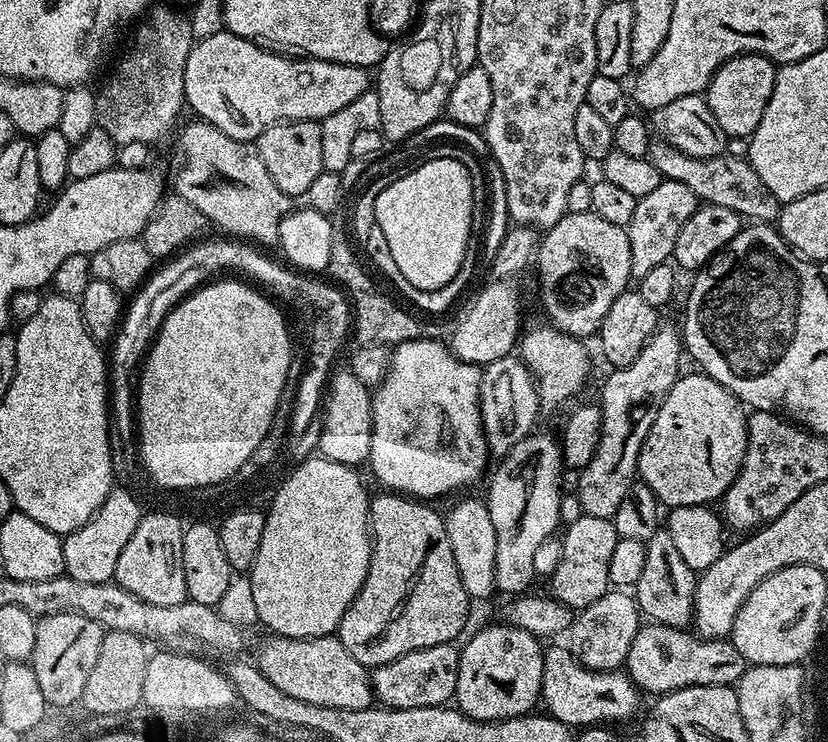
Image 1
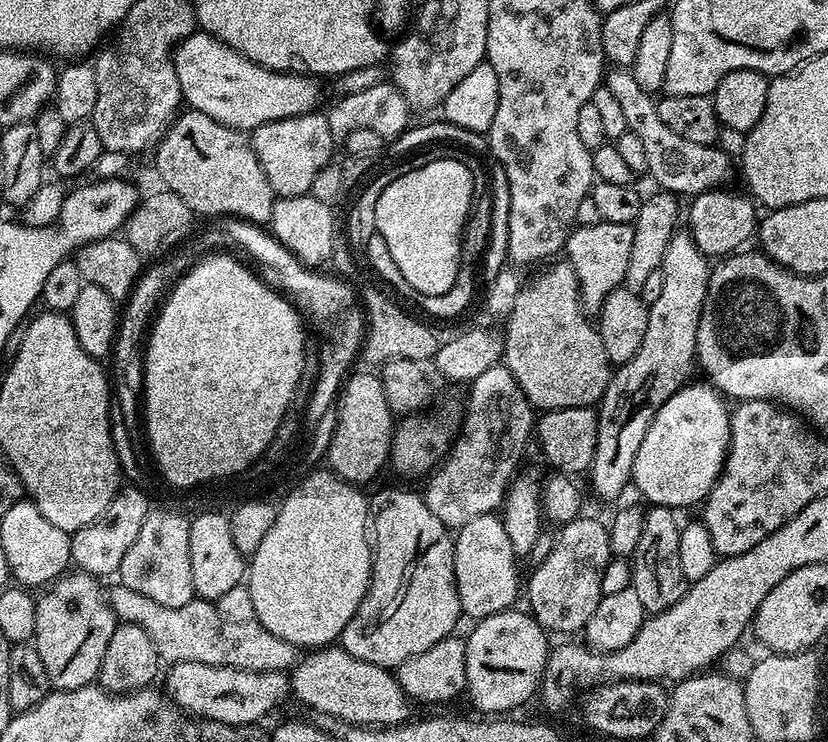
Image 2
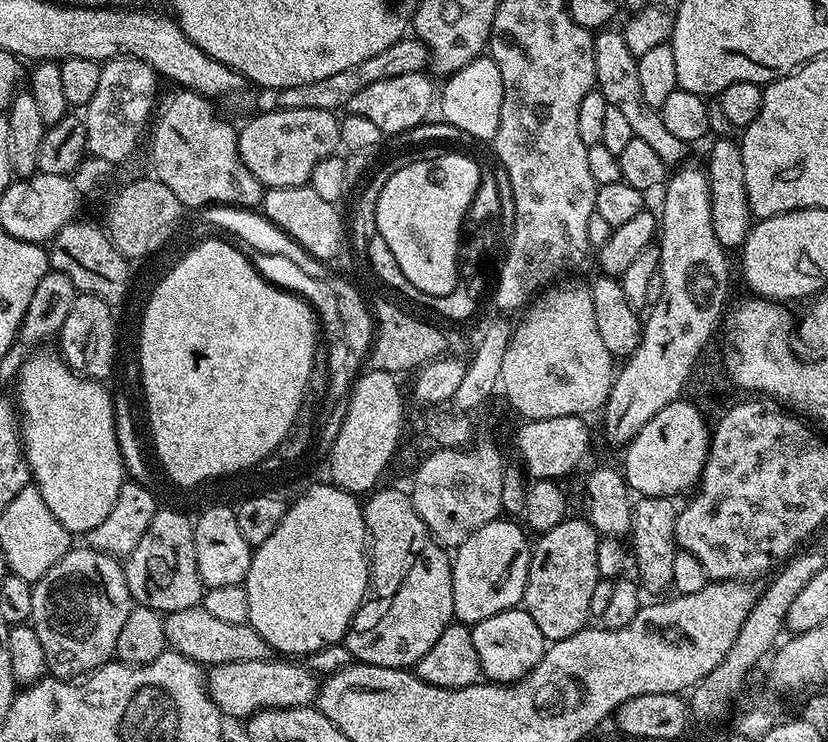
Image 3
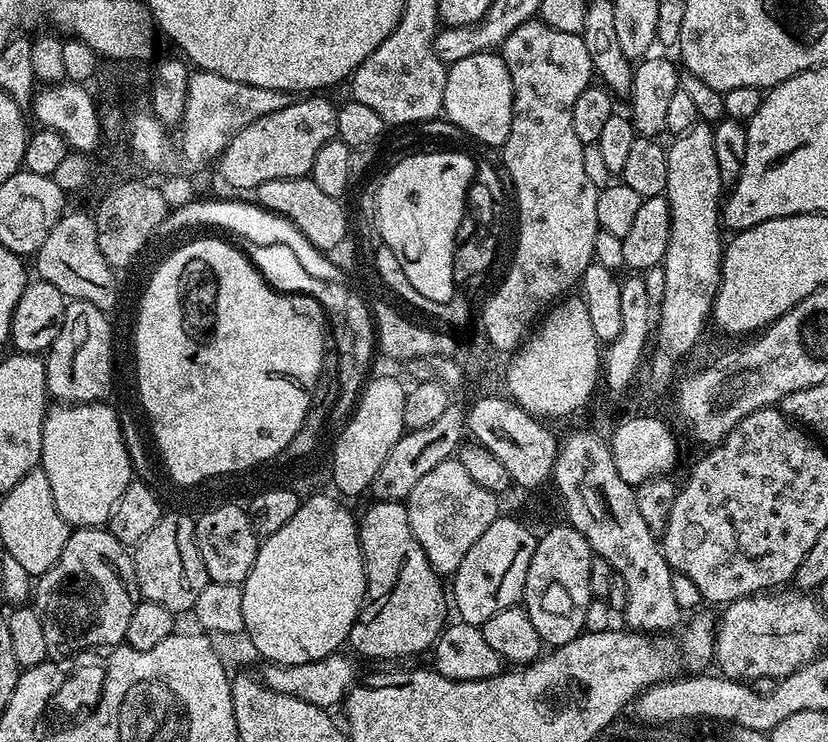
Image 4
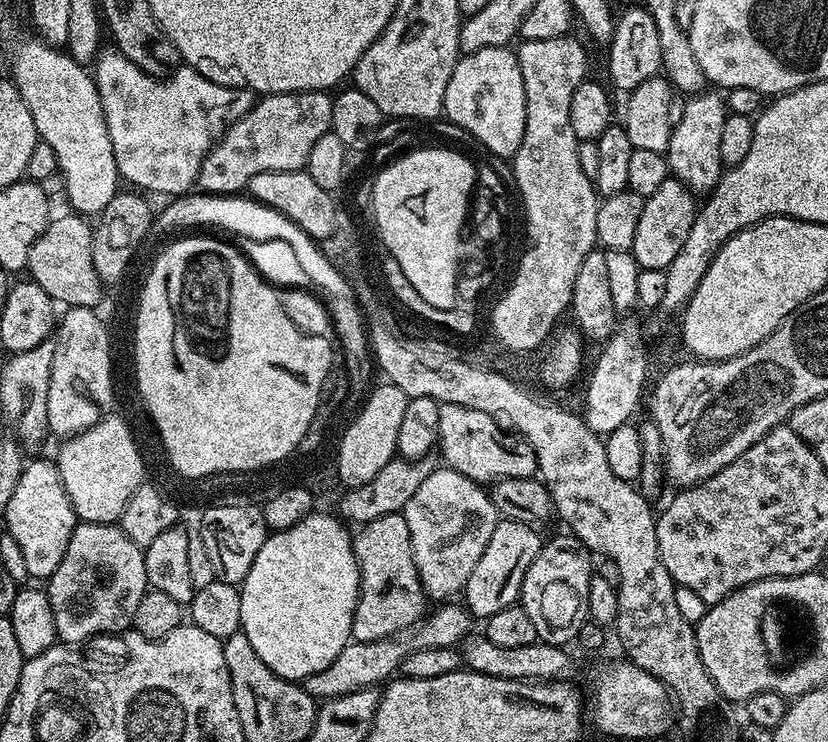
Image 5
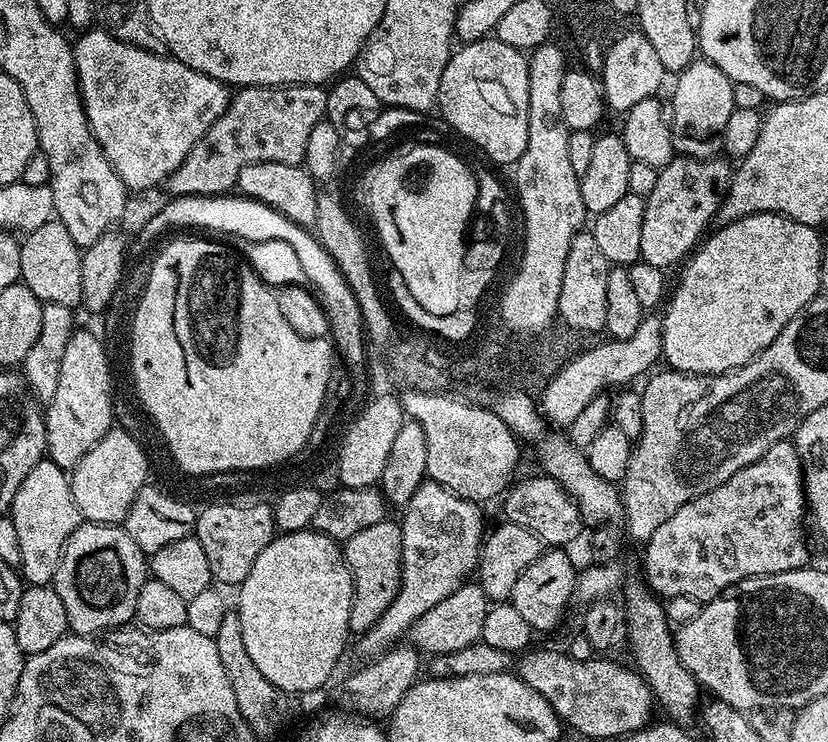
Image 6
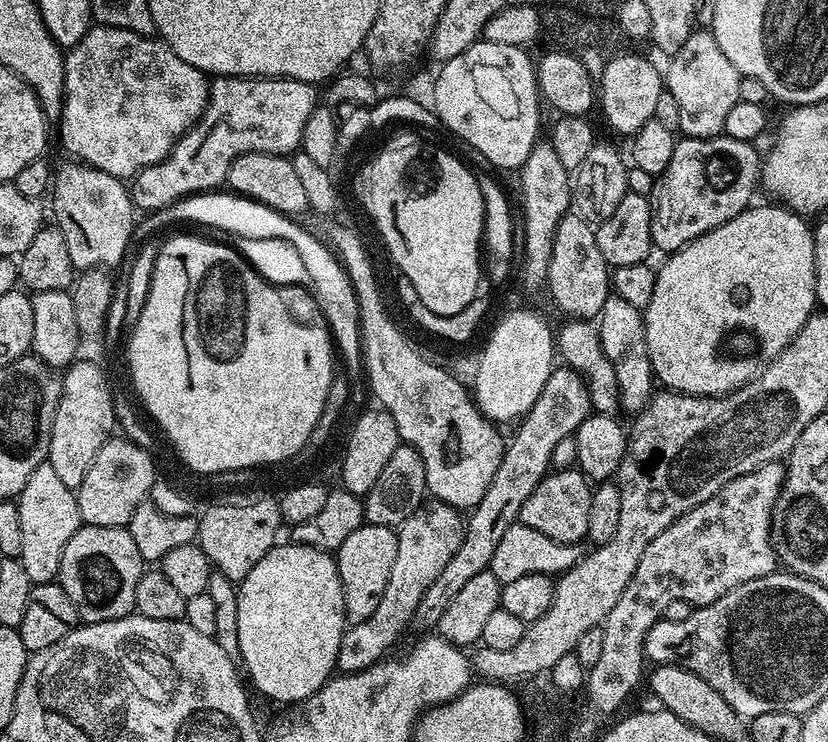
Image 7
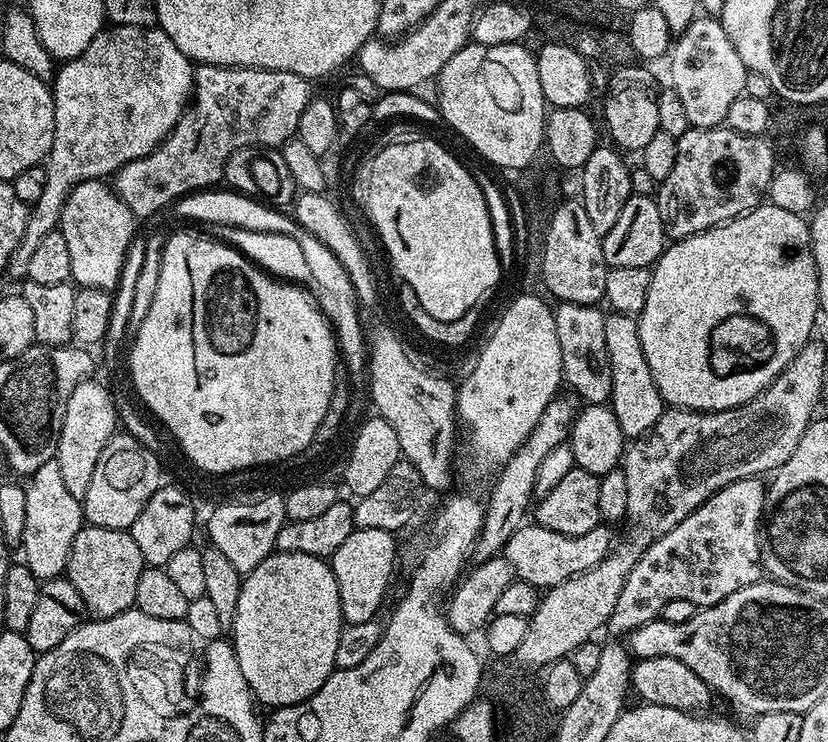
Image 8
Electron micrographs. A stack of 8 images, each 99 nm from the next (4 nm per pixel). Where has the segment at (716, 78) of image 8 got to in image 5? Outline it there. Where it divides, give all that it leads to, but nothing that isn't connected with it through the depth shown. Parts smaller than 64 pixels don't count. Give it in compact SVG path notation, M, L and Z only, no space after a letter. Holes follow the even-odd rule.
M703 90L689 95L684 100L682 122L672 125L666 153L668 170L693 194L711 192L712 187L720 181L720 177L725 171L726 166L722 162L722 149L718 146L722 143L722 122L726 122L729 114L725 97L719 91Z

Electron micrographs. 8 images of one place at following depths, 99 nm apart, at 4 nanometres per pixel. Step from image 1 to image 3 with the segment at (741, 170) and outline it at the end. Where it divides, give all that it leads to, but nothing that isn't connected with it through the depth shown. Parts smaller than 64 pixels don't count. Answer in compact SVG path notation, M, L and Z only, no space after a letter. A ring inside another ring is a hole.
M605 26L593 35L592 41L594 42L594 74L597 91L606 98L609 107L625 115L633 136L638 136L644 142L649 143L667 167L681 165L687 159L685 156L689 145L687 141L671 134L662 123L659 109L646 102L638 79L638 66L636 65L638 57L630 54L623 31L616 26Z

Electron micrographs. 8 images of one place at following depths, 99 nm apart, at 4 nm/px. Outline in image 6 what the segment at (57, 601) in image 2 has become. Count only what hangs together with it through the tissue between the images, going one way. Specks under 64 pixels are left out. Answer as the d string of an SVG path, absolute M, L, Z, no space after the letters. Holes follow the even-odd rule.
M82 522L62 550L51 587L62 600L69 629L78 636L95 637L135 617L138 590L142 590L149 576L145 552L134 546L134 538L126 534L124 527Z

